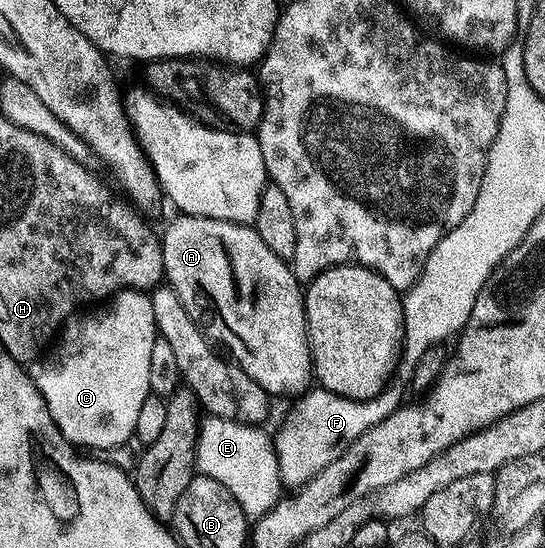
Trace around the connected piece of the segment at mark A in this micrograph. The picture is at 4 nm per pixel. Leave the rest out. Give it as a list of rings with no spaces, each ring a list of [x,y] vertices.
[[[182,213],[176,214],[174,217],[176,219],[164,229],[163,235],[161,231],[163,274],[166,282],[168,284],[171,282],[170,290],[182,301],[184,309],[189,313],[189,317],[199,325],[208,340],[218,344],[234,362],[238,363],[242,371],[249,373],[249,377],[253,377],[253,381],[257,381],[257,385],[264,387],[268,396],[291,395],[290,397],[298,397],[302,395],[304,391],[312,386],[313,368],[311,365],[311,346],[307,340],[307,314],[303,308],[305,291],[300,280],[296,279],[295,272],[291,270],[284,259],[277,257],[277,253],[273,253],[273,249],[269,249],[269,245],[265,245],[265,241],[261,241],[261,237],[256,233],[254,226],[242,223],[226,223],[220,219],[184,215]]]

